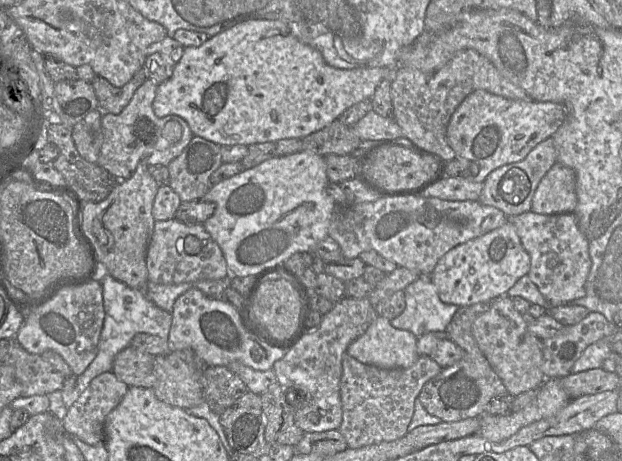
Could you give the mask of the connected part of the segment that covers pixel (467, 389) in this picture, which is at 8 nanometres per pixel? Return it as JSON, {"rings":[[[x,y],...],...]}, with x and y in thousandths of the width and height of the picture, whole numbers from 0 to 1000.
{"rings":[[[780,653],[759,664],[738,666],[715,716],[719,733],[743,755],[746,772],[730,792],[712,798],[703,816],[690,824],[672,859],[688,896],[712,915],[772,905],[781,894],[791,863],[817,852],[809,826],[770,755],[759,720],[765,690],[785,675],[791,657],[793,653]]]}

